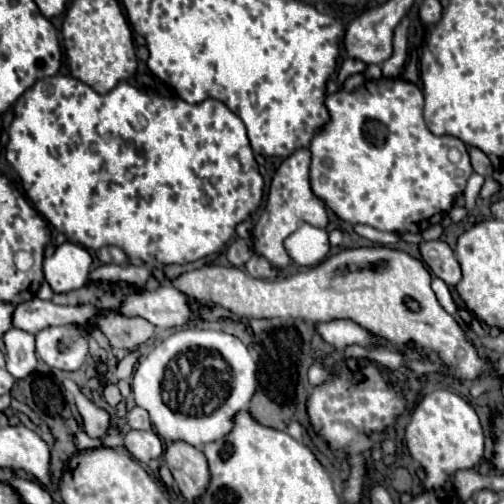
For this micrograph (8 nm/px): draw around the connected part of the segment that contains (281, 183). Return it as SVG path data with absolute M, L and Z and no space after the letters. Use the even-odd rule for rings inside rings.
M301 148L297 152L293 152L287 160L283 160L283 164L279 166L279 170L275 172L271 186L269 186L269 196L267 196L267 204L252 230L253 248L257 254L265 256L275 268L287 268L289 264L293 264L291 256L285 250L285 238L289 234L293 234L301 222L307 224L315 224L325 228L327 226L327 210L325 210L325 202L321 198L317 198L311 190L311 182L309 182L309 162L311 162L311 152L307 148Z

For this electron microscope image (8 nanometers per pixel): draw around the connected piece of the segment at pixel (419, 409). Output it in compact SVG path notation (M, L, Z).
M433 390L425 394L423 400L411 412L409 424L405 426L405 444L409 448L409 454L425 468L427 472L425 488L431 490L431 488L443 486L447 478L451 478L453 472L461 468L473 468L475 464L479 464L483 458L483 450L485 450L485 436L483 436L483 428L481 428L477 412L465 398L451 390Z

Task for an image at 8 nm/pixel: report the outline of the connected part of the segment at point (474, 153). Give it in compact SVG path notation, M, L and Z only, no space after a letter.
M471 147L469 149L469 156L473 170L483 175L484 177L491 176L493 173L493 167L489 158L478 148Z

